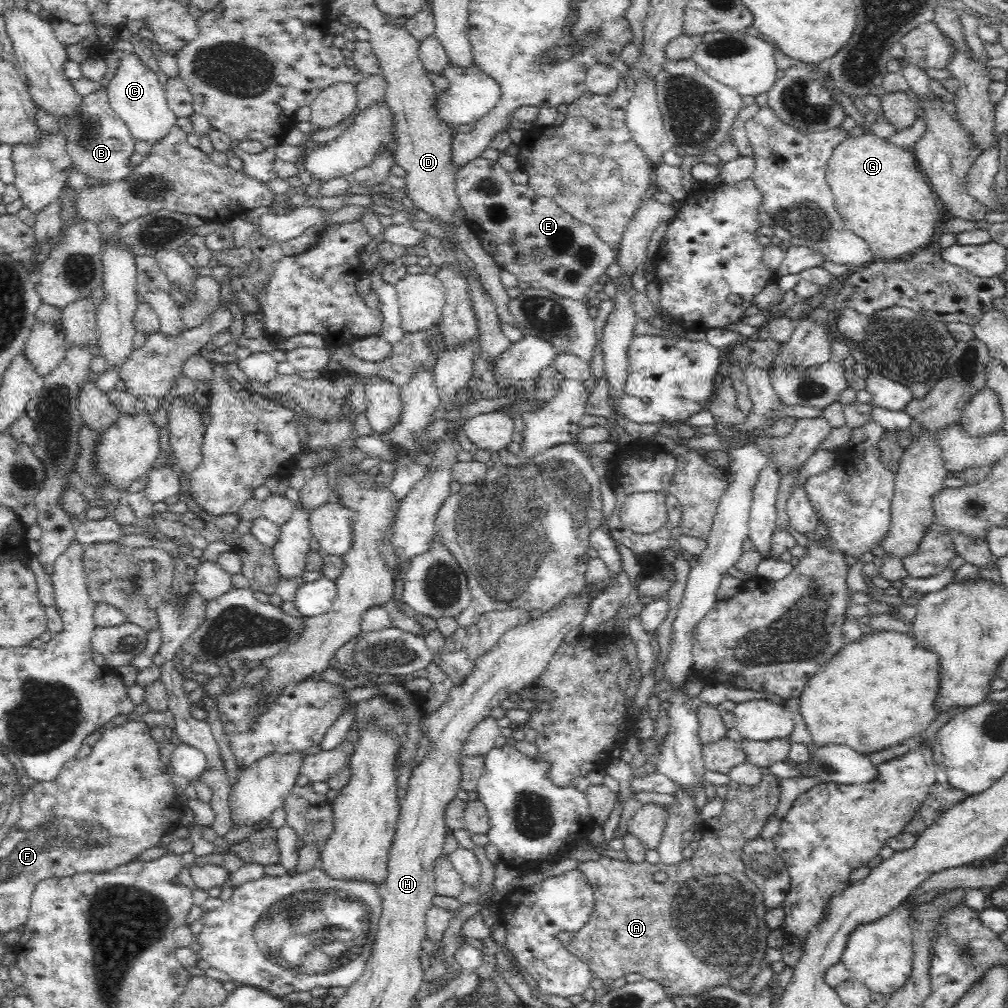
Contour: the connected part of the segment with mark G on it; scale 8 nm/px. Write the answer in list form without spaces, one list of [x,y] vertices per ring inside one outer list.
[[[872,132],[849,136],[833,148],[825,179],[833,194],[834,205],[845,222],[845,228],[866,243],[874,259],[904,260],[918,249],[935,245],[939,224],[944,219],[943,209],[929,181],[924,182],[918,169],[912,150],[898,147]]]

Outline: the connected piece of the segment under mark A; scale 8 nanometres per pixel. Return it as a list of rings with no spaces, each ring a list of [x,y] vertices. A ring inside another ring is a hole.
[[[774,774],[764,775],[762,780],[756,786],[748,786],[730,781],[728,783],[728,792],[723,802],[722,812],[716,818],[704,820],[699,831],[704,834],[702,840],[695,848],[690,859],[683,859],[678,864],[670,865],[657,863],[650,864],[646,861],[640,864],[632,864],[629,861],[613,859],[611,857],[600,857],[598,860],[588,860],[578,864],[578,870],[581,870],[586,879],[593,886],[593,895],[595,898],[595,906],[590,920],[578,932],[571,934],[561,933],[560,939],[564,943],[566,949],[574,956],[582,959],[590,971],[602,981],[604,986],[615,988],[613,982],[619,978],[626,977],[631,973],[638,973],[642,979],[657,982],[663,987],[668,999],[676,997],[696,997],[706,990],[724,988],[732,989],[735,993],[752,994],[754,990],[754,979],[762,974],[762,968],[766,962],[766,939],[769,935],[768,927],[766,927],[766,905],[763,900],[761,890],[747,877],[745,866],[742,862],[742,848],[748,842],[761,838],[762,829],[765,824],[775,816],[778,800],[780,800],[780,783],[778,777]]]

